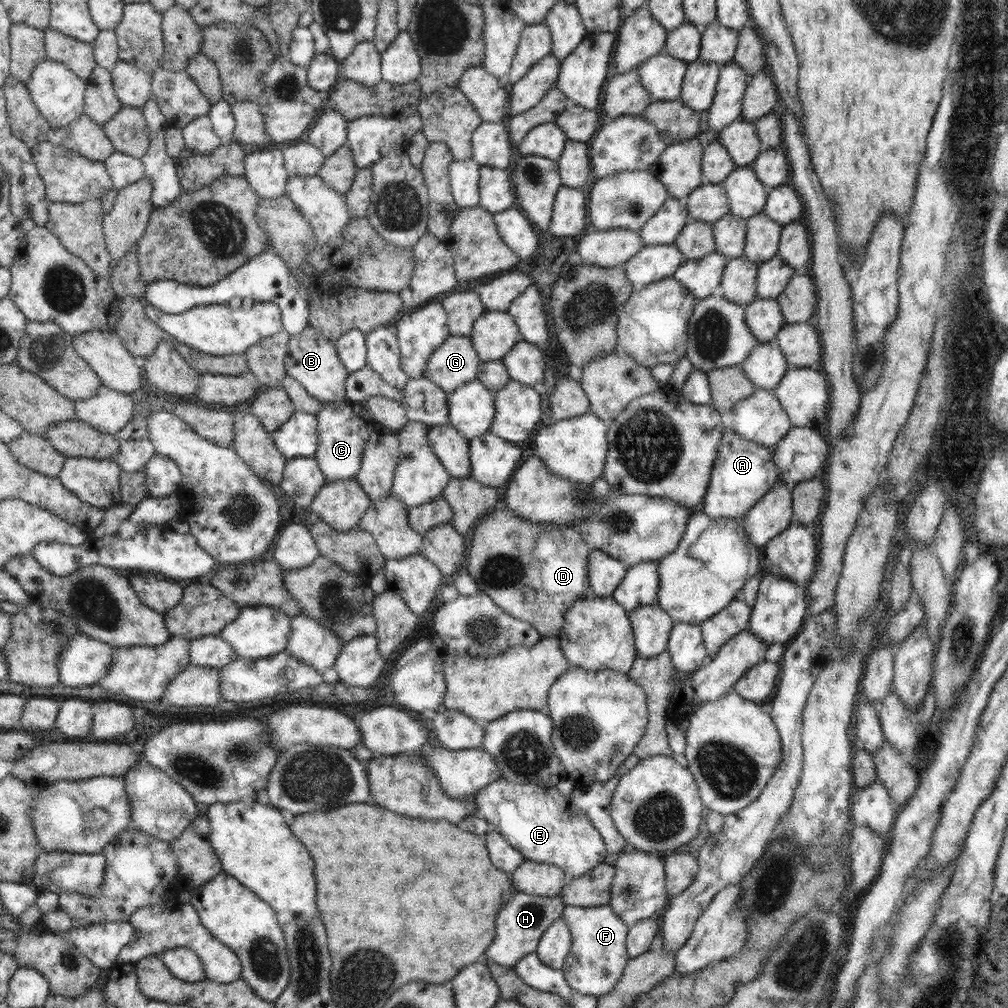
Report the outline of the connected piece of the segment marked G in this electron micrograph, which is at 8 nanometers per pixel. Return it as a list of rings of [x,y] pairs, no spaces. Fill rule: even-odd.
[[[450,334],[430,356],[421,376],[437,384],[449,395],[461,384],[477,380],[480,364],[469,337]]]

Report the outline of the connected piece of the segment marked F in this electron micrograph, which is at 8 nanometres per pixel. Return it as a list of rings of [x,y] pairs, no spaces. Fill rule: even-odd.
[[[609,904],[589,908],[565,905],[562,918],[572,933],[572,948],[561,968],[568,985],[582,994],[595,997],[612,992],[630,959],[626,952],[629,926],[622,922]]]

